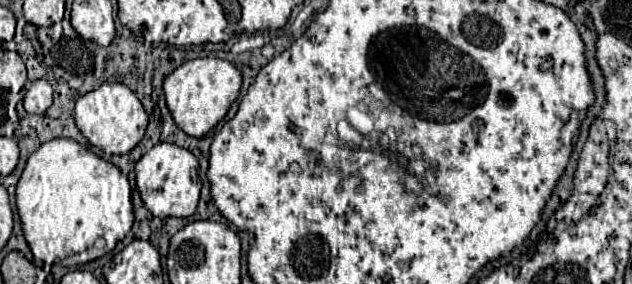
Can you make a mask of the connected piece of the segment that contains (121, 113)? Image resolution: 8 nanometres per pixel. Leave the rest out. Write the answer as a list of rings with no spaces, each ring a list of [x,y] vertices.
[[[102,84],[100,88],[80,96],[74,108],[74,120],[82,136],[106,154],[128,154],[144,136],[148,114],[136,94],[124,84]]]

